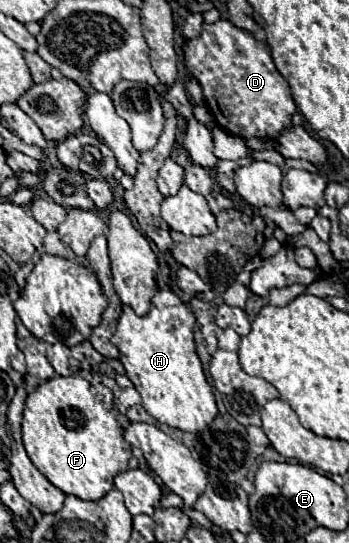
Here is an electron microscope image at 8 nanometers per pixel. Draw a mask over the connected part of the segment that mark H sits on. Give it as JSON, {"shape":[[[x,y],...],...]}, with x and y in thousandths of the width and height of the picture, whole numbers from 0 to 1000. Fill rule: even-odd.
{"shape":[[[456,527],[433,549],[433,571],[415,582],[393,582],[370,564],[352,564],[335,611],[318,622],[347,648],[341,663],[358,674],[364,696],[410,733],[410,751],[450,777],[530,796],[576,796],[622,766],[616,729],[559,648],[553,600],[559,578],[542,560],[490,530]]]}

